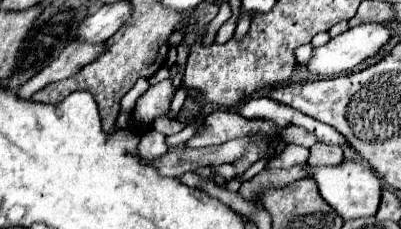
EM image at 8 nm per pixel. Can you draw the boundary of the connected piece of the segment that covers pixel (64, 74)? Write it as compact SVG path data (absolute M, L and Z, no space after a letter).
M80 39L72 41L70 45L64 47L64 51L50 65L46 65L40 73L36 73L30 81L26 81L20 87L18 97L30 99L32 93L46 87L48 83L72 77L84 65L96 61L96 57L100 57L104 51L106 51L106 41L104 43L86 43L86 41L80 41Z

